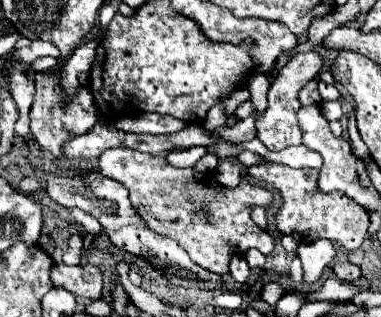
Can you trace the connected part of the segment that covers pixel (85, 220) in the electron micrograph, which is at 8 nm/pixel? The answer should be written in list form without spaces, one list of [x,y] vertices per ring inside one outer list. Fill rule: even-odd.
[[[72,209],[72,217],[76,219],[76,223],[80,223],[84,227],[86,233],[94,235],[94,237],[100,237],[102,235],[102,225],[98,223],[98,219],[94,219],[92,215],[84,213],[82,209]]]

